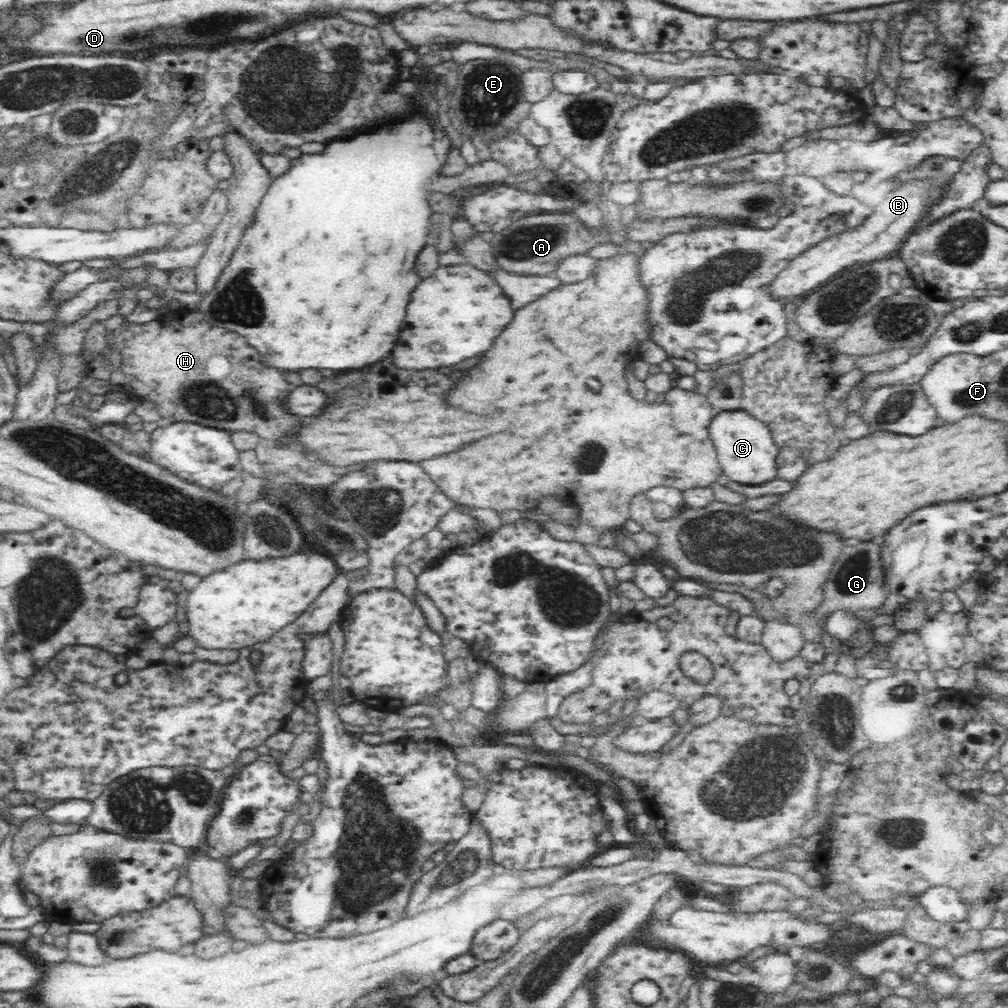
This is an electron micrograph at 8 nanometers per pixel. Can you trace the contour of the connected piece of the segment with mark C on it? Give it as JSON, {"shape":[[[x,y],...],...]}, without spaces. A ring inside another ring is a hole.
{"shape":[[[744,410],[716,413],[712,425],[710,439],[716,446],[725,480],[746,486],[762,486],[778,479],[776,460],[780,447],[775,444],[768,425]]]}

